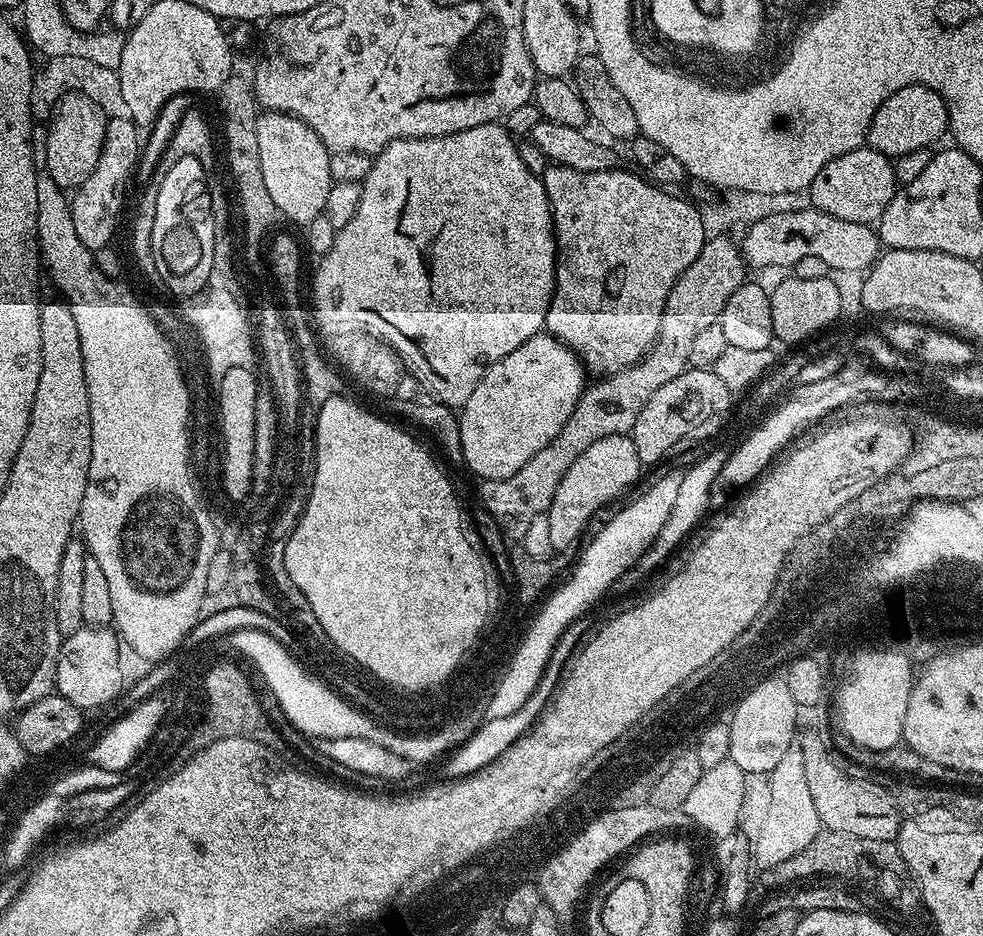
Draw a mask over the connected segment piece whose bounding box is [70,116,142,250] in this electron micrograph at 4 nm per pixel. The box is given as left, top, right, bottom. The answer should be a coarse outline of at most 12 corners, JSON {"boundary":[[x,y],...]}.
{"boundary":[[127,116],[106,126],[94,174],[71,193],[82,246],[113,243],[142,147]]}

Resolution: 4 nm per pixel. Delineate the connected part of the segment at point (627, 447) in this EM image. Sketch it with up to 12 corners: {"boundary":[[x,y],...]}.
{"boundary":[[631,435],[598,438],[546,513],[557,553],[640,476]]}

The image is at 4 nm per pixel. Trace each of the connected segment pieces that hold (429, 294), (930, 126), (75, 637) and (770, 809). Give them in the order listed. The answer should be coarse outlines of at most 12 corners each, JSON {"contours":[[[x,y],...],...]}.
{"contours":[[[503,123],[402,138],[317,263],[326,324],[453,410],[541,335],[543,179]],[[934,90],[890,94],[866,144],[895,158],[939,145],[950,113]],[[85,626],[63,638],[55,691],[82,710],[126,688],[119,635]],[[799,743],[767,773],[751,841],[761,869],[806,850],[822,830]]]}

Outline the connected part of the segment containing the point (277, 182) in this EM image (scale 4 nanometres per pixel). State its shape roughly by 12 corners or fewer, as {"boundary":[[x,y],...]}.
{"boundary":[[258,115],[266,191],[306,226],[334,183],[330,153],[306,122]]}

